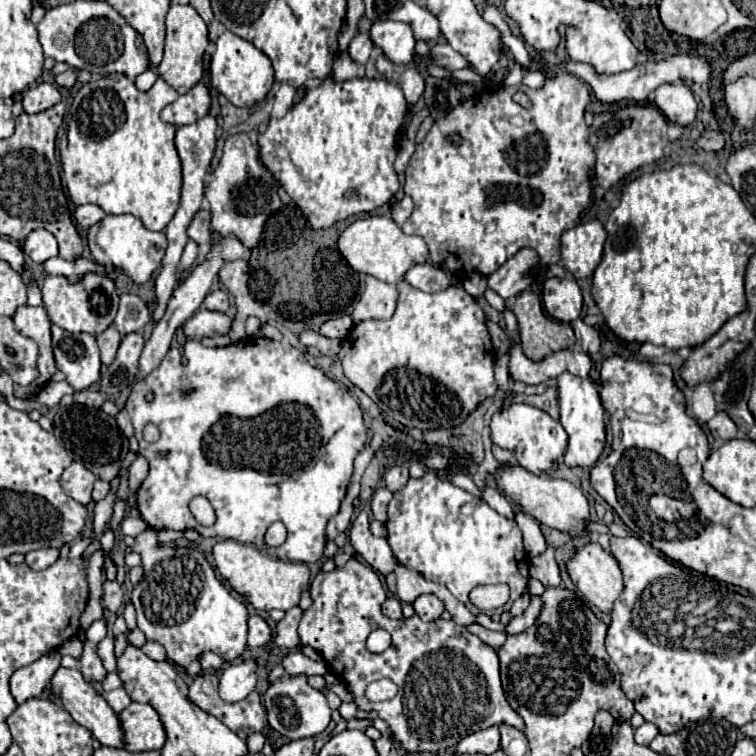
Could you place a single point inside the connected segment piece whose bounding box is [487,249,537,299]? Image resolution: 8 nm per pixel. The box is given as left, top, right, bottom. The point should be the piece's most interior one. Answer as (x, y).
(511, 279)

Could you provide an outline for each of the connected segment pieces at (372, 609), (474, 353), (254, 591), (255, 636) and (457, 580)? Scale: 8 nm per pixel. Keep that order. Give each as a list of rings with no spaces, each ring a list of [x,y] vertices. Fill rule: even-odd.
[[[351,557],[343,569],[335,569],[329,575],[319,573],[313,579],[309,591],[311,591],[313,605],[303,613],[299,623],[301,643],[321,653],[329,671],[345,683],[349,693],[353,693],[355,705],[365,713],[375,711],[377,717],[389,725],[391,739],[399,743],[403,751],[439,753],[445,749],[453,749],[467,733],[475,733],[479,729],[487,729],[497,723],[507,723],[517,729],[525,729],[523,719],[509,707],[505,693],[501,689],[499,659],[495,649],[479,641],[479,637],[469,633],[467,627],[445,619],[425,623],[417,615],[413,615],[411,619],[397,619],[397,621],[387,619],[381,613],[381,603],[385,601],[387,595],[383,591],[379,575],[369,565],[355,561],[355,557]],[[377,627],[383,627],[391,633],[391,647],[379,655],[373,655],[367,651],[365,639]],[[377,679],[391,679],[399,687],[399,693],[395,695],[395,699],[381,701],[381,703],[371,703],[365,699],[365,693],[363,693],[365,687]]]
[[[405,281],[397,283],[399,301],[391,319],[359,321],[343,339],[339,361],[345,377],[369,395],[383,413],[405,427],[439,429],[455,427],[483,401],[497,391],[491,365],[491,339],[485,327],[485,313],[465,289],[449,285],[439,293],[423,293]]]
[[[219,541],[213,547],[215,567],[221,573],[223,579],[229,581],[229,585],[247,599],[257,611],[269,611],[269,609],[291,609],[299,603],[301,593],[309,587],[311,575],[305,563],[293,563],[293,561],[281,561],[269,555],[263,555],[253,545],[245,545],[239,541]]]
[[[251,615],[249,617],[249,637],[247,637],[247,647],[249,649],[259,649],[261,645],[265,645],[271,639],[271,627],[269,623],[259,617],[259,615]]]
[[[427,471],[421,479],[409,479],[407,485],[393,493],[393,499],[387,507],[387,541],[391,545],[393,557],[399,565],[417,571],[423,579],[435,581],[445,585],[457,601],[461,601],[471,613],[487,613],[493,615],[495,611],[481,611],[469,601],[469,591],[477,585],[489,585],[489,583],[507,583],[511,587],[511,599],[499,609],[509,611],[511,603],[527,589],[529,581],[529,561],[527,553],[523,549],[521,531],[515,521],[509,521],[507,517],[501,517],[495,509],[491,509],[481,497],[451,485],[449,481],[443,481],[435,475],[435,471]]]

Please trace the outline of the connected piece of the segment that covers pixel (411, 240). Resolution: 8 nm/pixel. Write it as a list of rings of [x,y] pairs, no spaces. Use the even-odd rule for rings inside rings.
[[[371,215],[353,221],[339,237],[339,251],[355,271],[373,275],[385,283],[399,281],[411,265],[427,261],[427,245],[423,237],[405,235],[393,219],[381,215]]]

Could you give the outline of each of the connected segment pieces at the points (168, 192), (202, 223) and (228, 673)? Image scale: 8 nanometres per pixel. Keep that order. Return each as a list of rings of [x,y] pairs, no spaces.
[[[107,75],[97,81],[89,81],[75,93],[67,121],[69,143],[67,151],[61,154],[61,180],[75,206],[93,203],[109,215],[131,213],[137,215],[151,231],[163,231],[169,225],[179,205],[181,163],[173,145],[175,125],[161,121],[159,113],[177,97],[179,93],[161,77],[149,91],[141,93],[125,75]]]
[[[199,209],[187,229],[187,235],[189,239],[193,239],[197,245],[199,245],[199,255],[207,253],[207,249],[211,247],[211,231],[209,231],[209,221],[211,221],[211,215],[209,211],[205,209]]]
[[[241,661],[231,663],[219,677],[219,697],[225,703],[235,703],[245,699],[257,683],[257,663],[255,661]]]

